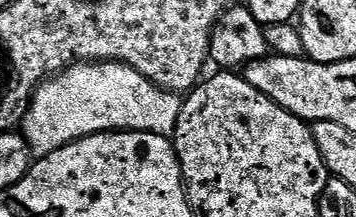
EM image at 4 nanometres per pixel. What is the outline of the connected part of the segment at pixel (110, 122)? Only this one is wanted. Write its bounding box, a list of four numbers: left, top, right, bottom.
[21,62,183,156]

